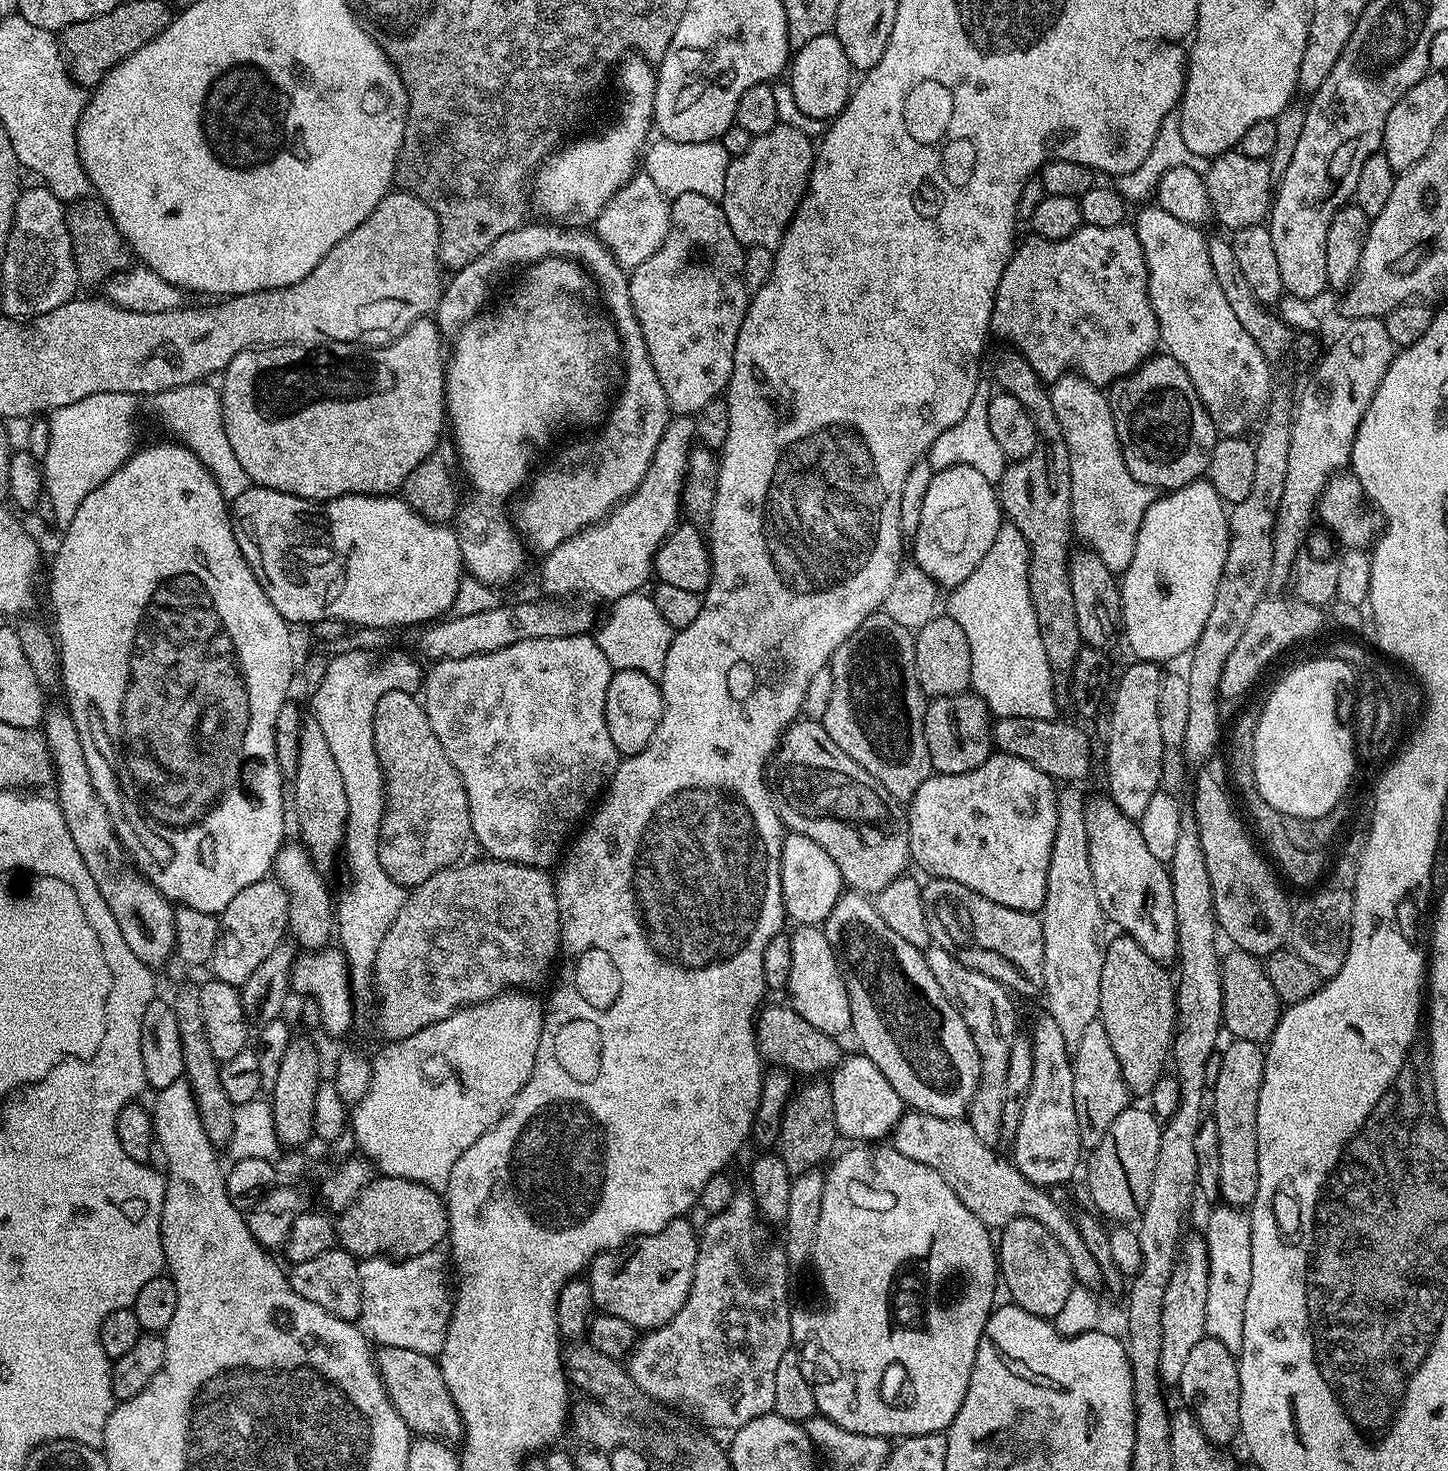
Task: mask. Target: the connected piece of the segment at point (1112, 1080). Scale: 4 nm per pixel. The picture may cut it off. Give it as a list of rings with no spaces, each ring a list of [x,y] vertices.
[[[1095,1020],[1086,1026],[1082,1039],[1074,1049],[1071,1057],[1073,1070],[1074,1111],[1077,1115],[1078,1134],[1081,1135],[1081,1146],[1084,1150],[1097,1148],[1110,1130],[1110,1122],[1130,1106],[1130,1093],[1122,1078],[1122,1066],[1118,1066],[1118,1054],[1110,1046],[1106,1026]]]

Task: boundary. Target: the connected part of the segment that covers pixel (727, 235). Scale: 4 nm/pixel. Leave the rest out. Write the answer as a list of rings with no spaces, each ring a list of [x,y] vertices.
[[[682,194],[671,201],[666,242],[642,266],[631,269],[630,302],[673,413],[701,412],[728,387],[734,346],[750,299],[744,285],[744,253],[717,201]]]

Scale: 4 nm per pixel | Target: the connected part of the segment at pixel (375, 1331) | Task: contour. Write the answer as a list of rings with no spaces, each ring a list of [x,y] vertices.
[[[443,1249],[397,1259],[365,1257],[359,1261],[362,1287],[361,1325],[379,1345],[439,1355],[452,1317],[452,1262]]]

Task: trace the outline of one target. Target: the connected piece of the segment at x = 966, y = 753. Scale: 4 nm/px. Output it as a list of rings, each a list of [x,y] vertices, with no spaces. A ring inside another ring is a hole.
[[[971,690],[929,699],[924,710],[924,733],[933,773],[961,776],[982,766],[982,762],[986,762],[986,758],[994,752],[993,723],[986,702]]]

